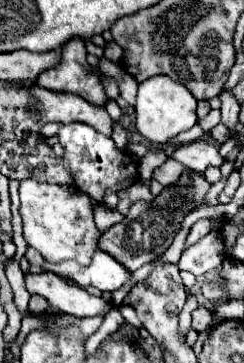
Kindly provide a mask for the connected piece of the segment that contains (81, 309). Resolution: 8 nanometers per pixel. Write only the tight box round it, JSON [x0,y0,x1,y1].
[24,273,116,317]

